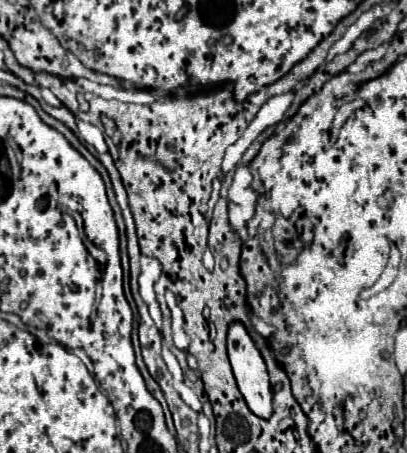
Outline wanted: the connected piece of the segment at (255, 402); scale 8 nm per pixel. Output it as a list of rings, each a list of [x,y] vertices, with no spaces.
[[[235,322],[227,334],[227,354],[237,380],[239,392],[243,394],[249,410],[267,420],[273,414],[273,392],[269,384],[269,374],[265,362],[255,348],[251,336],[243,324]]]

